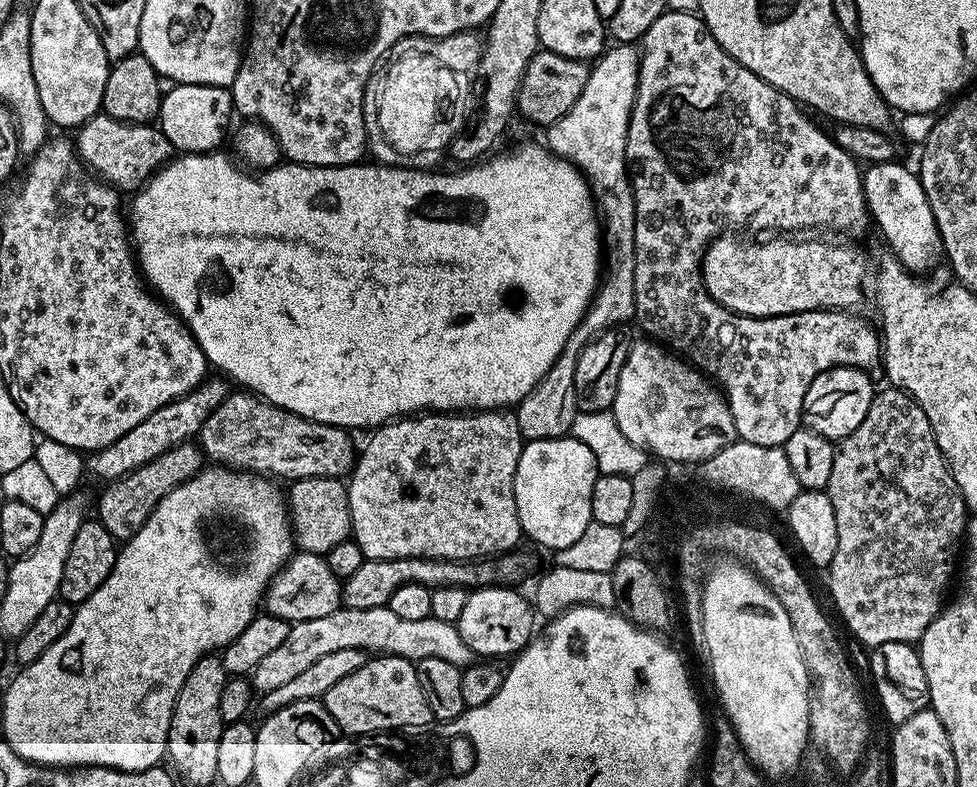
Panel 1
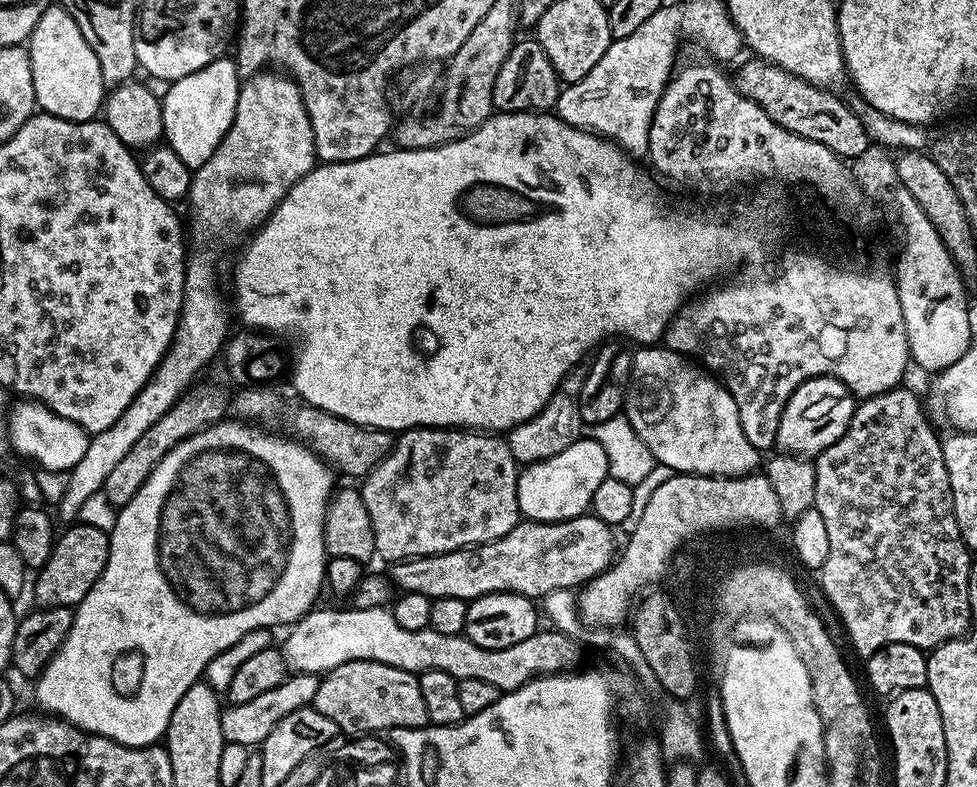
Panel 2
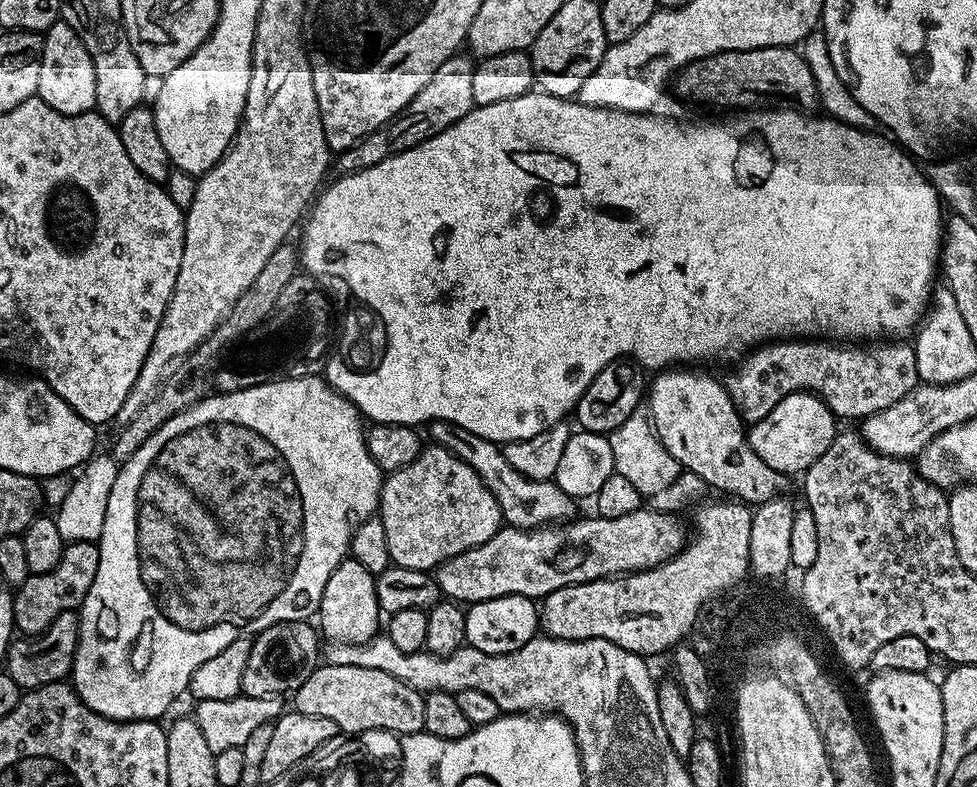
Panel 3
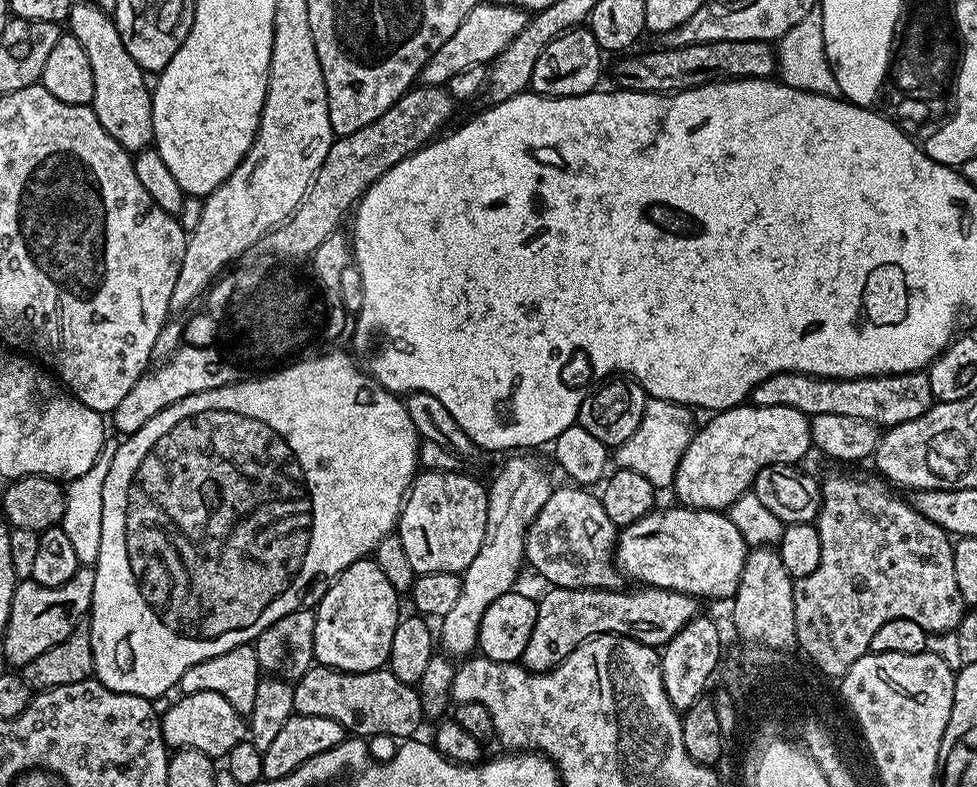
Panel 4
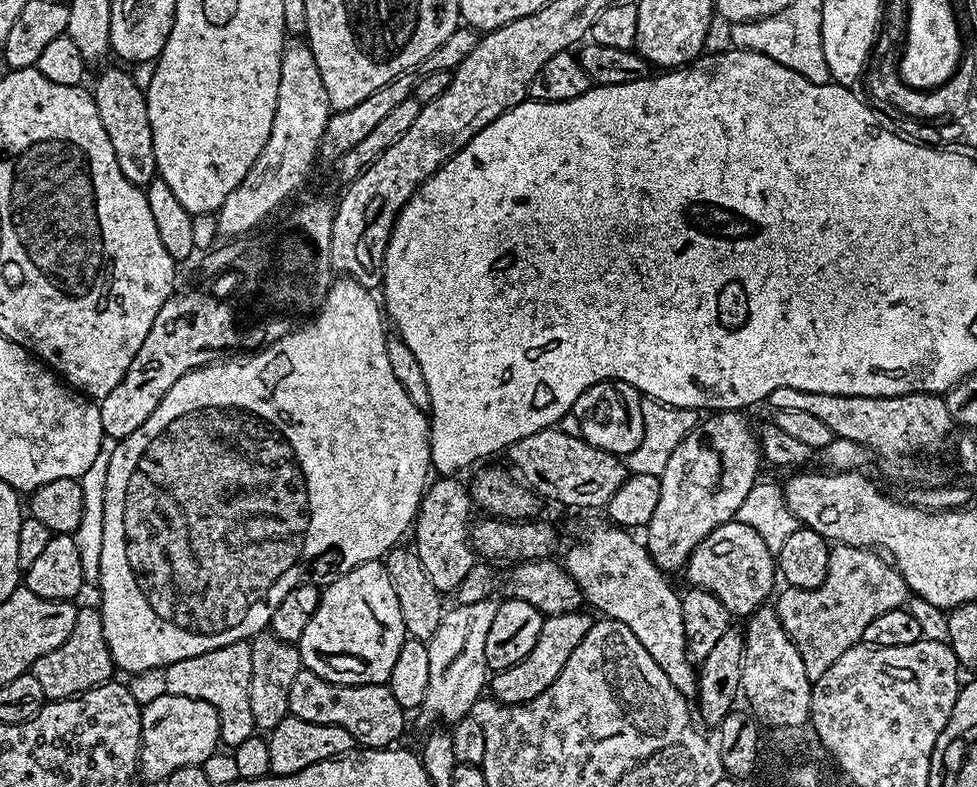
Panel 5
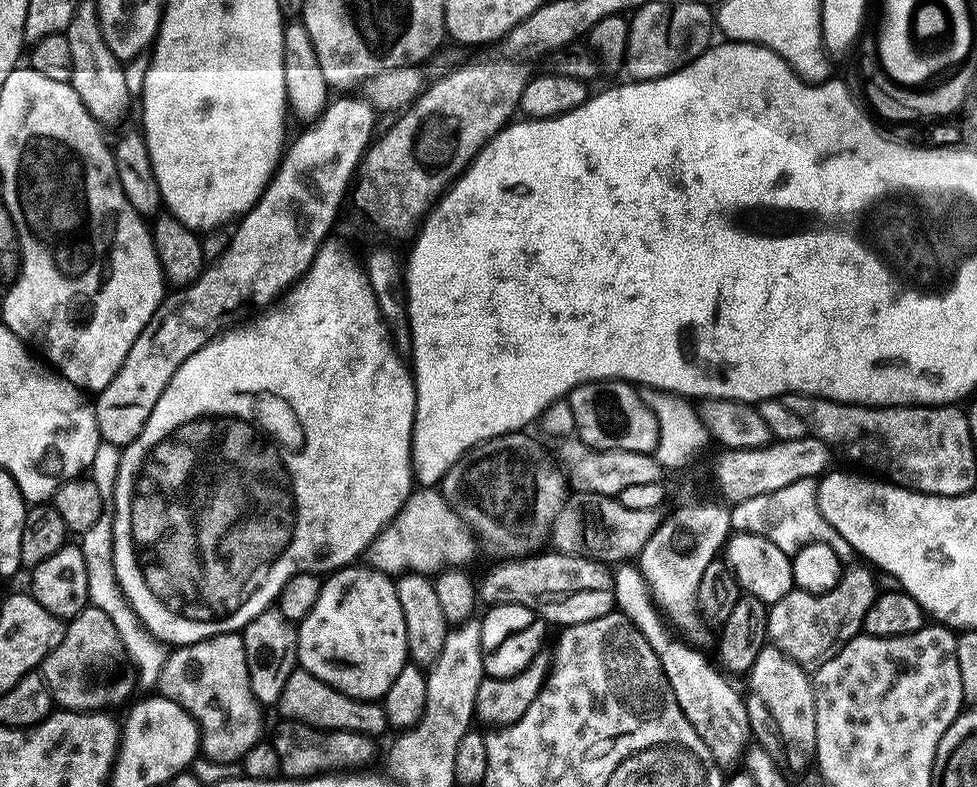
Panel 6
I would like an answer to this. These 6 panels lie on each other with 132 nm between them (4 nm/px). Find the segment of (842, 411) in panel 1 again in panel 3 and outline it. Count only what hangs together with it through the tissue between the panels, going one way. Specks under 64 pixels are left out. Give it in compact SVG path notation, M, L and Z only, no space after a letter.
M791 392L770 410L770 414L766 414L766 418L751 425L746 435L754 454L758 454L766 466L785 474L803 474L819 456L826 454L826 446L830 446L837 434L836 424L837 417L833 416L825 400L810 392Z

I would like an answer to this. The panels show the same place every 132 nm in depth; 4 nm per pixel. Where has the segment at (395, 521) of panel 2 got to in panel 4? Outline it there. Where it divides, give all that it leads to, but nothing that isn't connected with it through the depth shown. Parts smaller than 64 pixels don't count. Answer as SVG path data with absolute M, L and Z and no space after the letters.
M421 471L411 485L399 516L398 535L406 546L406 558L410 558L413 573L455 572L463 574L478 558L482 542L488 539L488 490L472 476L463 476L463 471Z

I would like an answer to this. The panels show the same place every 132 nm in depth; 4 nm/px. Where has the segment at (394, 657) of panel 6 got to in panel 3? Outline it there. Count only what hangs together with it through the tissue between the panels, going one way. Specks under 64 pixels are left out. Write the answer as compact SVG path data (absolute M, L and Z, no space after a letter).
M345 558L330 574L322 593L318 619L318 628L325 641L333 644L365 644L367 640L373 640L382 628L376 576L370 570L366 570L362 562Z

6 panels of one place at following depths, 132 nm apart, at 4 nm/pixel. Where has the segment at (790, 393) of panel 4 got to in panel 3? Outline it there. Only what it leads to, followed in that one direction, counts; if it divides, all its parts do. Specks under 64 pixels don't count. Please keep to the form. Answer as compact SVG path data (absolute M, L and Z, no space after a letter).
M816 338L774 340L751 349L739 361L741 364L729 374L726 387L736 413L749 425L766 418L766 414L770 414L770 410L774 410L774 406L778 406L778 402L782 402L782 398L791 392L810 392L828 403L833 416L859 421L878 410L886 410L886 406L894 406L898 398L906 398L906 394L913 392L921 383L916 369L915 347L911 343L904 343L908 342L872 342L867 346L845 346L840 342L821 342Z

